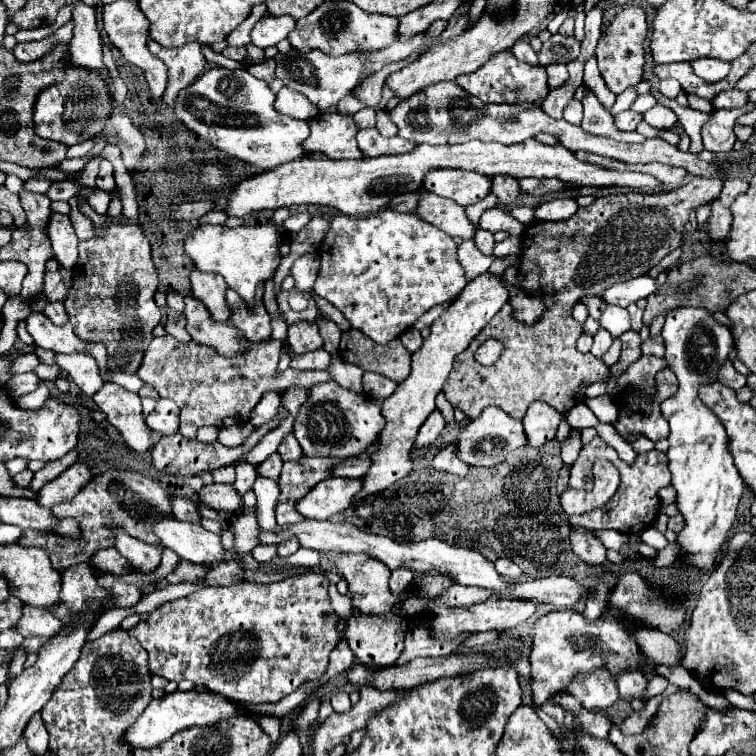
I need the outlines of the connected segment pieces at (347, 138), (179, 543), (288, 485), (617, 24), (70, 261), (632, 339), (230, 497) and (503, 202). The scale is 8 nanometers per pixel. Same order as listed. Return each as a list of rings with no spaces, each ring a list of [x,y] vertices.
[[[318,114],[310,122],[310,136],[302,142],[308,154],[324,154],[328,158],[362,158],[356,148],[356,124],[350,116]]]
[[[158,516],[152,530],[166,548],[172,548],[184,560],[204,564],[224,556],[220,536],[204,530],[200,524],[182,522],[174,516]]]
[[[302,456],[300,460],[284,462],[280,474],[280,498],[282,502],[302,500],[318,482],[334,474],[334,466],[342,464],[346,458],[310,458]]]
[[[626,6],[622,8],[610,22],[610,28],[602,34],[596,46],[598,68],[608,84],[608,88],[616,94],[624,92],[632,84],[638,84],[642,78],[642,64],[644,64],[644,38],[646,38],[646,14],[640,6]]]
[[[52,212],[50,222],[48,222],[48,236],[56,254],[56,260],[72,270],[78,260],[78,236],[74,232],[72,220],[66,214]]]
[[[624,332],[620,336],[620,342],[622,342],[622,356],[620,360],[610,368],[612,376],[620,376],[632,362],[636,362],[640,358],[640,336],[638,332]]]
[[[206,484],[200,492],[198,492],[200,500],[204,506],[214,508],[214,510],[224,510],[224,512],[238,512],[242,502],[240,502],[240,494],[232,484]]]
[[[494,176],[492,178],[492,194],[498,198],[498,206],[508,206],[520,196],[520,186],[512,176]]]

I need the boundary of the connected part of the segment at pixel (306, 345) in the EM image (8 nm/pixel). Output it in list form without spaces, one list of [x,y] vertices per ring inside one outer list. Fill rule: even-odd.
[[[294,322],[288,328],[288,340],[286,340],[292,348],[294,354],[302,354],[302,352],[310,352],[322,346],[322,338],[318,334],[318,326],[316,322]]]

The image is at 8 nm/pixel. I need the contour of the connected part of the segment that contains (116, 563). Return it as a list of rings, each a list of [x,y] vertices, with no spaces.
[[[106,548],[94,554],[92,562],[98,568],[104,568],[104,572],[112,572],[112,574],[124,574],[130,572],[132,574],[132,564],[130,560],[126,560],[120,552],[116,552],[116,548]]]

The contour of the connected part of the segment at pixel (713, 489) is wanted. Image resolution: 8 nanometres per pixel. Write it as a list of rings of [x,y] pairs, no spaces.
[[[678,306],[668,312],[662,338],[666,348],[664,360],[678,378],[676,394],[660,404],[660,412],[670,424],[670,448],[666,454],[670,460],[672,486],[678,492],[678,510],[686,520],[684,530],[678,534],[678,542],[686,564],[708,572],[718,562],[716,556],[726,544],[728,532],[736,522],[736,508],[744,492],[744,480],[736,470],[726,428],[720,418],[714,416],[704,402],[700,402],[698,390],[700,386],[718,382],[720,366],[728,360],[734,340],[728,326],[720,324],[710,310],[692,306]]]

